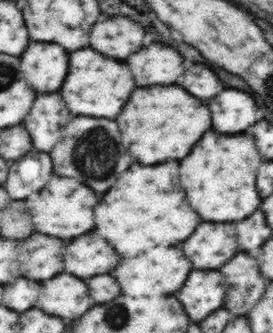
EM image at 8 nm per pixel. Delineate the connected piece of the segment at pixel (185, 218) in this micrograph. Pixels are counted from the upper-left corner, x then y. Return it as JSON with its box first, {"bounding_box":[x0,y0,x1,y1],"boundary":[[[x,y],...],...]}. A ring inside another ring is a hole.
{"bounding_box":[92,161,199,255],"boundary":[[[165,161],[163,165],[147,167],[133,163],[105,193],[105,197],[97,198],[99,203],[93,209],[95,227],[92,230],[109,241],[109,245],[113,245],[121,255],[137,255],[141,239],[167,245],[185,241],[199,225],[199,217],[187,203],[179,183],[179,161]]]}

